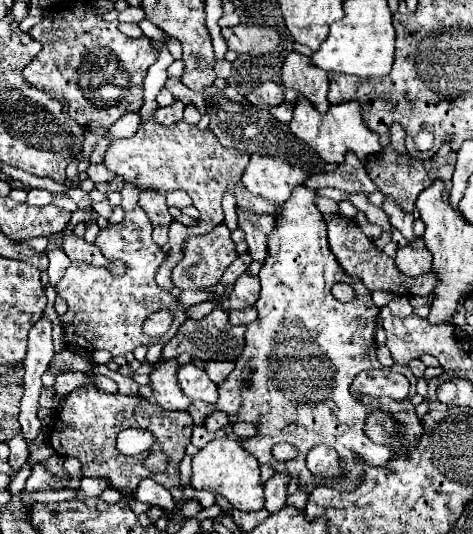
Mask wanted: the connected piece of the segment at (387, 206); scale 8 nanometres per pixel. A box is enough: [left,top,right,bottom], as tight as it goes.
[382,196,416,240]

